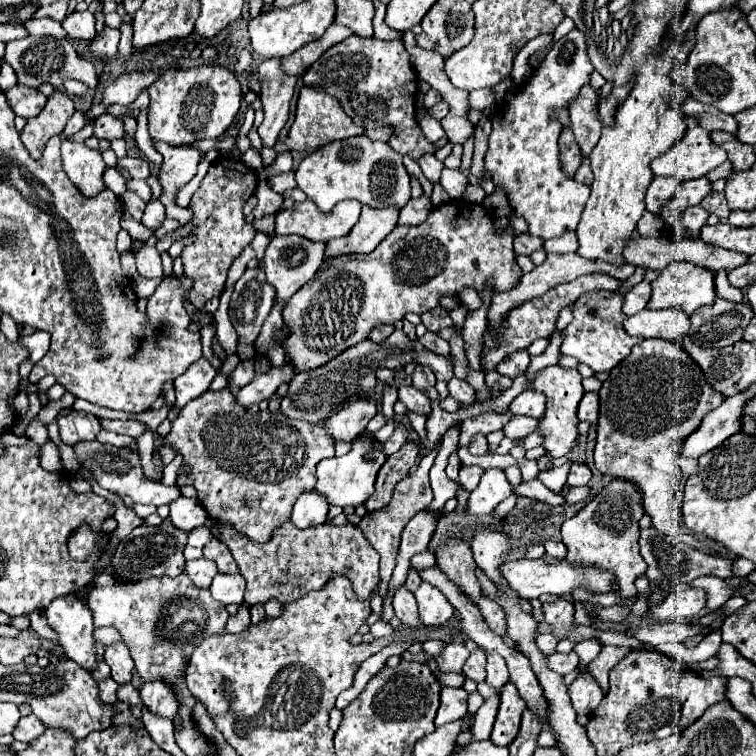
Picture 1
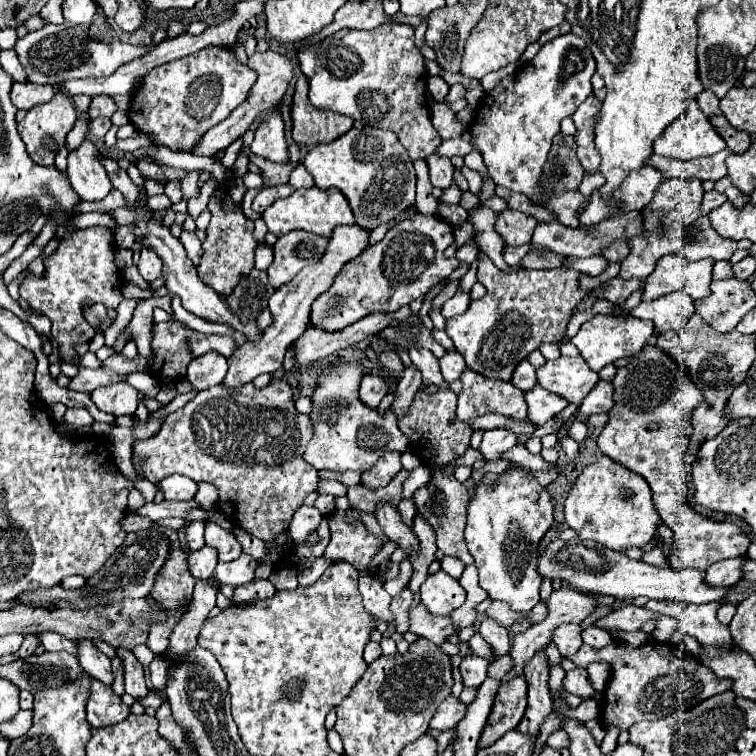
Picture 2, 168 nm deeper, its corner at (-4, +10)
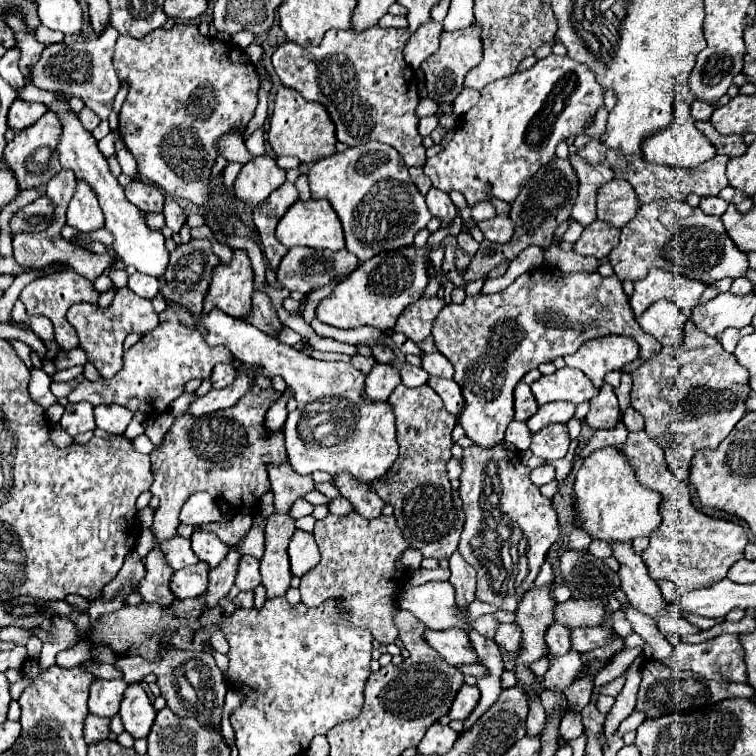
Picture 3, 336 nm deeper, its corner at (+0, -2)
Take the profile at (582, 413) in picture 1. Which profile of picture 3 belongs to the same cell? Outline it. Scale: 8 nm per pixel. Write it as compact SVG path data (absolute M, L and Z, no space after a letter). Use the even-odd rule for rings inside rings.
M603 384L601 392L589 402L591 410L585 416L585 424L591 430L601 430L601 428L613 428L619 418L619 402L613 392L611 384Z

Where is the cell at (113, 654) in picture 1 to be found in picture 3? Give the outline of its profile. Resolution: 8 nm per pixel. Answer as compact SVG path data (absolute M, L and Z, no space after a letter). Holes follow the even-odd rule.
M133 682L127 686L123 700L121 700L119 714L121 714L125 730L129 734L133 734L135 738L143 738L149 734L151 724L155 720L155 708L149 702L149 698L139 682Z

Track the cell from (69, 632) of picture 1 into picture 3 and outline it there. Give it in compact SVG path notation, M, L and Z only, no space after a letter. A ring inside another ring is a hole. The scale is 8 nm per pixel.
M95 678L91 682L91 696L89 696L89 712L97 716L115 716L119 712L119 704L127 682L123 680L103 680Z

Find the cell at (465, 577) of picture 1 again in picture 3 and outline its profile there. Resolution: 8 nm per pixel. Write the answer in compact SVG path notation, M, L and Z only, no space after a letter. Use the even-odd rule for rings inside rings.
M399 384L393 390L393 394L389 396L387 402L391 404L393 414L395 414L399 456L391 470L387 472L389 474L389 484L375 484L375 492L387 504L393 504L393 508L395 508L393 516L397 520L397 526L401 528L405 540L413 548L421 550L421 554L425 558L437 558L437 560L449 558L457 550L459 536L461 536L463 522L465 522L465 512L463 512L463 506L461 506L459 492L451 488L451 482L447 478L447 462L453 458L451 448L455 444L453 438L451 438L451 430L457 424L457 420L455 420L455 416L451 416L445 410L443 400L427 384L419 386L419 388L407 388L403 384Z

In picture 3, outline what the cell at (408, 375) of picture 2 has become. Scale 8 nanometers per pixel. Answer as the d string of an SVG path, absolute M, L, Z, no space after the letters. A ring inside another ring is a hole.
M403 364L403 368L399 370L401 374L401 384L407 388L415 388L415 386L423 386L429 380L429 374L423 368L415 368L411 364Z

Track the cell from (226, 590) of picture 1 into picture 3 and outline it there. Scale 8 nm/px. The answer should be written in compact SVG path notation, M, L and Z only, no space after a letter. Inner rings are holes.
M243 556L241 562L237 564L237 576L235 576L235 586L241 592L253 590L261 582L259 574L259 560L253 556Z

